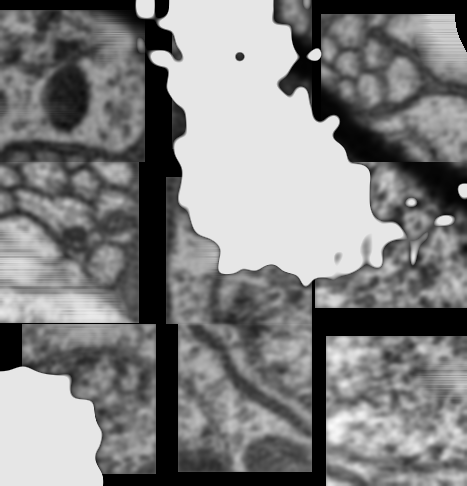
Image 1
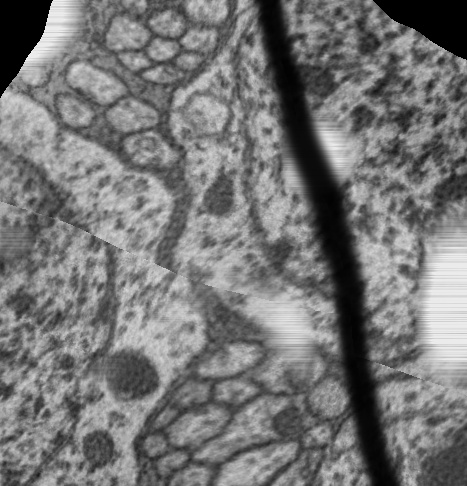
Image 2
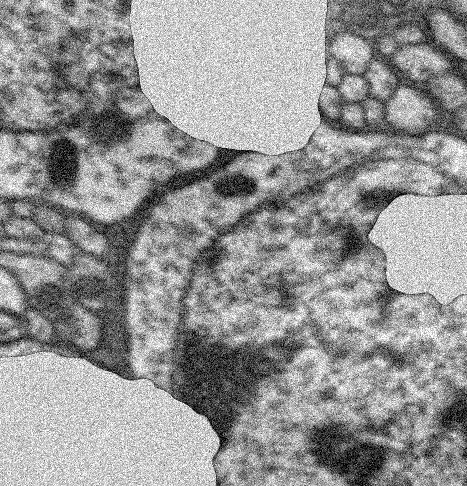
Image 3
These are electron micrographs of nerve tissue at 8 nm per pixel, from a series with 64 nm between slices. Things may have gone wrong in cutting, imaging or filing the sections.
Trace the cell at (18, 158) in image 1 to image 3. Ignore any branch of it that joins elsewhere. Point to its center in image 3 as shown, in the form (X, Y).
(0, 212)

